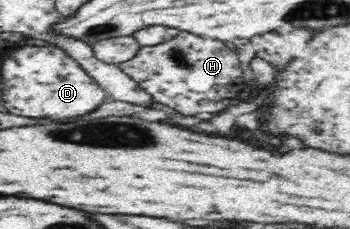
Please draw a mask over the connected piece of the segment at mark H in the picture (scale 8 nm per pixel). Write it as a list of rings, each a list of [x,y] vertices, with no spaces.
[[[186,31],[160,44],[143,46],[137,55],[119,64],[132,80],[136,81],[154,102],[165,104],[180,114],[192,118],[212,116],[228,106],[240,102],[240,93],[246,87],[238,54],[225,42]]]

